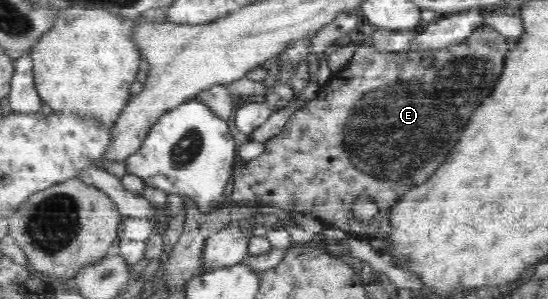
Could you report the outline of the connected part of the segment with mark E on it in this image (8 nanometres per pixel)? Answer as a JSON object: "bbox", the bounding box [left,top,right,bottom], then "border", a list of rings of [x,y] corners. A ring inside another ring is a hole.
{"bbox":[230,25,509,235],"border":[[[486,25],[476,28],[464,43],[432,51],[434,64],[429,68],[421,63],[421,58],[427,54],[424,50],[412,49],[400,55],[372,48],[370,39],[360,42],[346,69],[332,75],[328,84],[317,91],[316,99],[291,115],[281,132],[265,141],[264,151],[258,157],[236,162],[238,167],[234,167],[230,199],[254,207],[274,206],[304,213],[322,219],[323,226],[340,228],[356,235],[366,235],[368,231],[369,235],[374,235],[374,231],[382,231],[384,235],[384,229],[388,227],[386,214],[389,207],[395,204],[406,187],[428,179],[434,173],[434,167],[446,159],[450,147],[454,147],[458,135],[462,135],[466,119],[470,119],[472,111],[494,91],[509,51],[506,38]],[[361,194],[372,197],[379,208],[369,222],[354,222],[352,200]]]}

